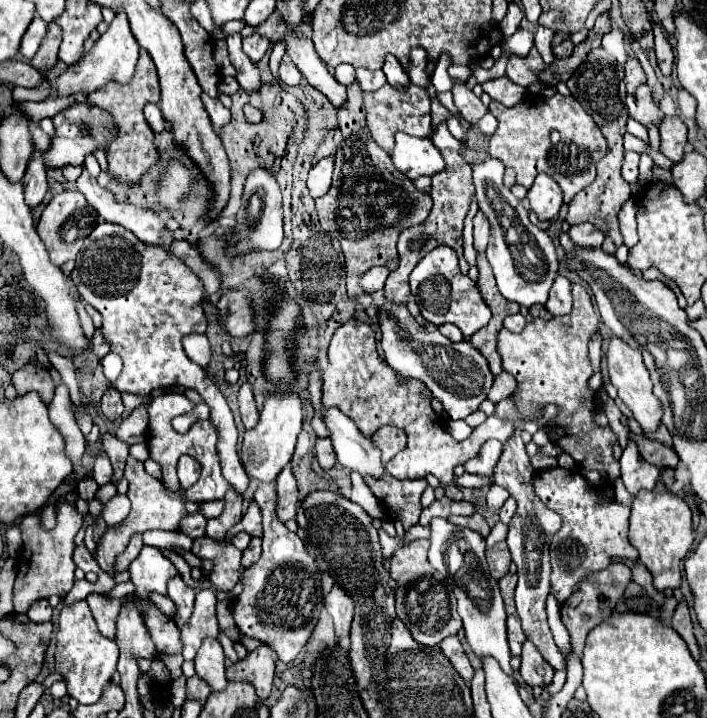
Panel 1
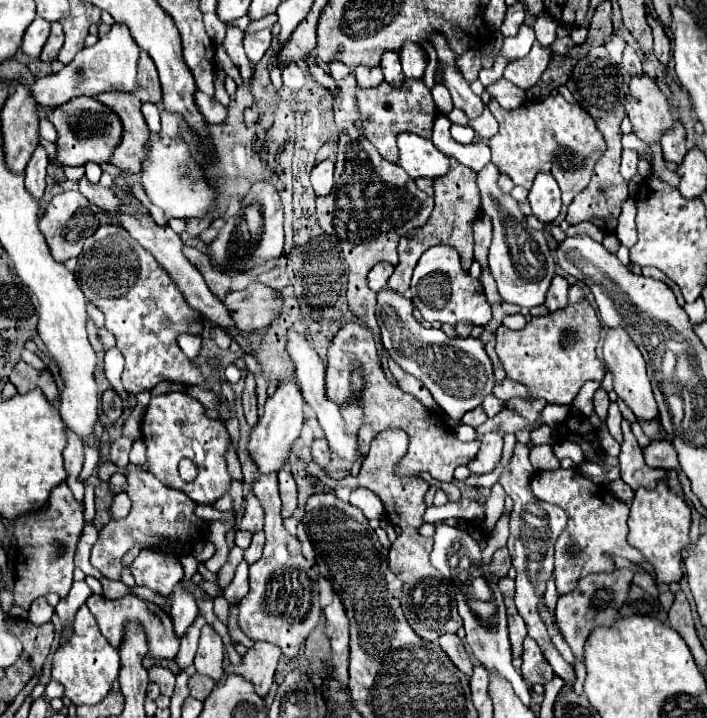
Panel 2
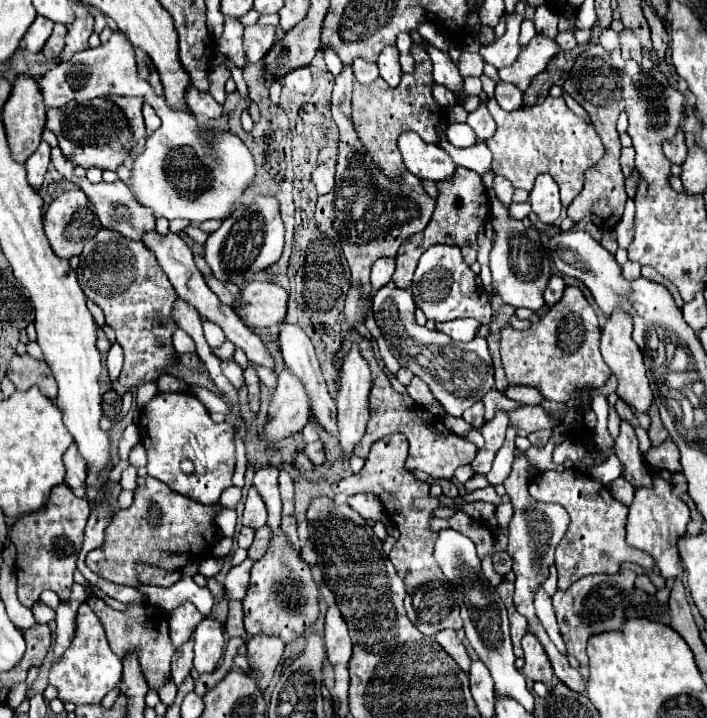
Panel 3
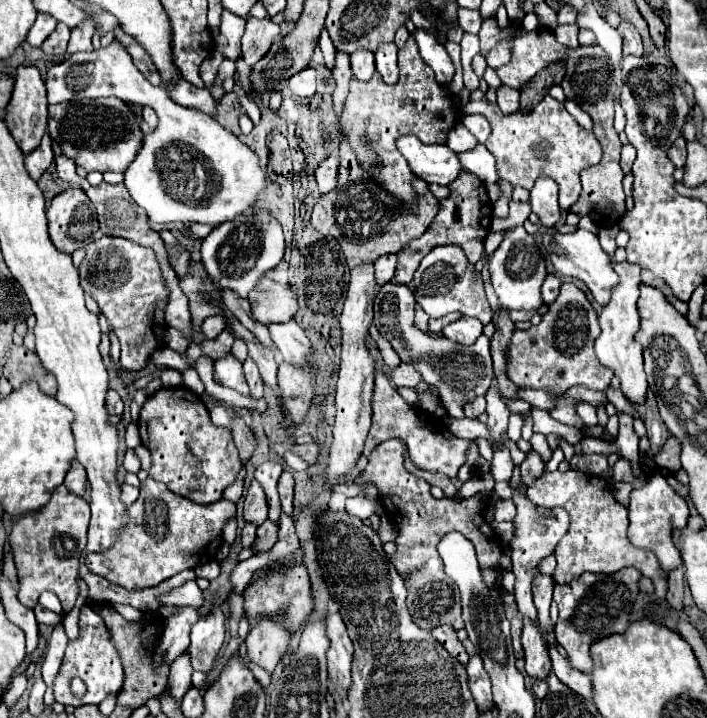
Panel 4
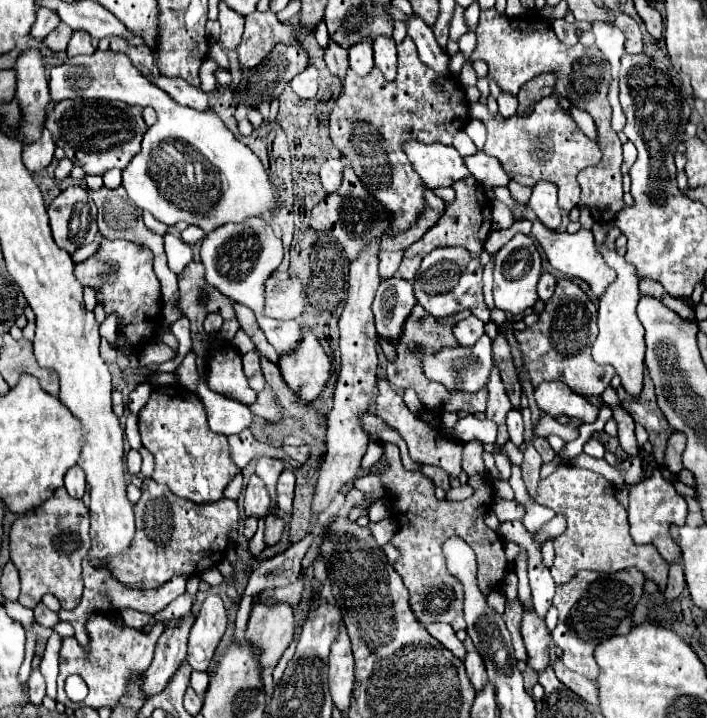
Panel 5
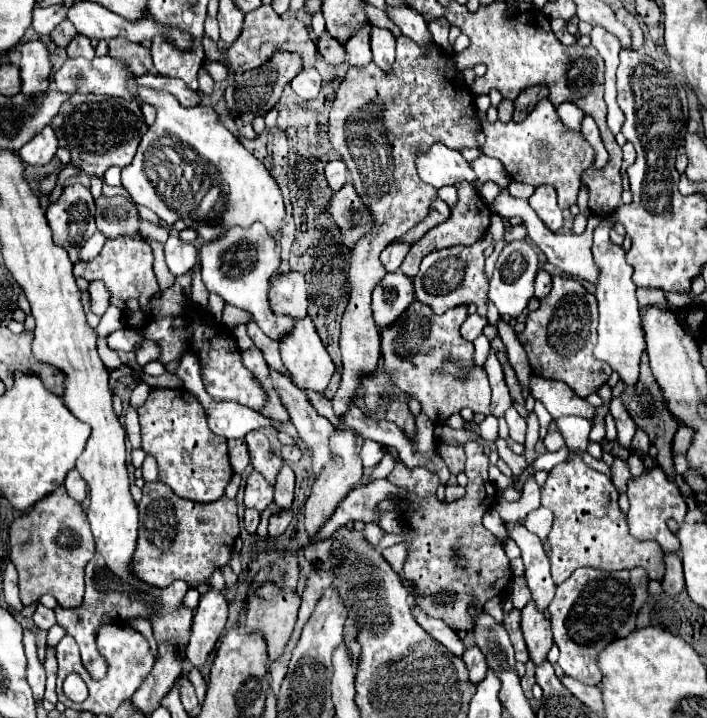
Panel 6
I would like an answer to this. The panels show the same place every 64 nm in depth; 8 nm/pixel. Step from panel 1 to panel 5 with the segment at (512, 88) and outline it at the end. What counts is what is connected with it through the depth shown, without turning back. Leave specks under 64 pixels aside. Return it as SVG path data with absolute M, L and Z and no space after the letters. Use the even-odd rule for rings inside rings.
M502 92L502 94L498 96L498 106L500 106L500 114L502 114L504 118L510 118L510 116L516 114L518 100L516 100L516 96L508 96L506 92Z

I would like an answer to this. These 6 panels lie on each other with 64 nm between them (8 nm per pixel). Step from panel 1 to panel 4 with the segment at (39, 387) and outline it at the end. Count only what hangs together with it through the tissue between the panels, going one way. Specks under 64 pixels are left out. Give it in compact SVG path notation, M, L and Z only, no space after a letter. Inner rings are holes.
M12 344L10 348L10 356L8 356L8 362L4 364L4 370L2 370L4 378L14 386L14 388L20 388L20 384L24 380L36 380L40 390L48 396L56 396L56 390L58 390L58 384L56 384L56 378L44 370L44 366L38 362L38 356L34 352L30 352L24 344L22 346L16 346Z

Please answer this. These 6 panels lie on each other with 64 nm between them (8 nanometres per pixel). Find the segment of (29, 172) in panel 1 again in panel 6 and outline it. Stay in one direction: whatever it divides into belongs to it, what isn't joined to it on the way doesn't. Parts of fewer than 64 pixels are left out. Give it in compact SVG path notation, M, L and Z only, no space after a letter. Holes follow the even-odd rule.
M46 126L36 138L32 138L28 144L24 144L18 154L26 164L44 166L44 164L48 164L52 160L56 150L58 150L56 134L54 134L52 126Z

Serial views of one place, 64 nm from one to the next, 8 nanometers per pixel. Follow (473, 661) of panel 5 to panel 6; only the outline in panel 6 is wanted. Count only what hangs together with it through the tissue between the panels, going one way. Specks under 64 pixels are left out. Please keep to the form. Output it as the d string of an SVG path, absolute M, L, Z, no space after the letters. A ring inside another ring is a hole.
M478 646L468 648L468 650L464 652L462 660L466 662L466 666L468 666L468 670L470 670L470 680L472 680L474 684L482 682L484 676L486 676L486 670L488 670L488 662L486 662L486 656L480 652L480 648L478 648Z

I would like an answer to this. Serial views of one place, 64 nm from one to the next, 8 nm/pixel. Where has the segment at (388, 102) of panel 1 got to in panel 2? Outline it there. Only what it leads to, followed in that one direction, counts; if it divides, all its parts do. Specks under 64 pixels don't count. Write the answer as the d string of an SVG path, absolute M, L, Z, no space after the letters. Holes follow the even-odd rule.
M406 78L400 88L392 88L386 82L374 88L358 88L358 110L362 116L362 134L378 148L380 156L392 164L398 162L398 148L396 136L398 132L412 132L426 139L431 139L432 126L438 116L438 108L434 106L430 88L424 84L422 78Z

